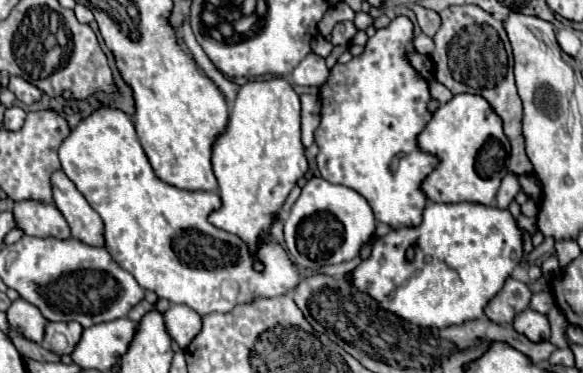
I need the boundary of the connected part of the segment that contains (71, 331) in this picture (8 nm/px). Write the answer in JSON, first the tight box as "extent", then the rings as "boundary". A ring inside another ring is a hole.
{"extent":[41,321,83,355],"boundary":[[[73,321],[73,323],[47,323],[41,347],[47,351],[53,351],[57,355],[71,355],[75,345],[81,339],[81,333],[83,333],[83,327],[77,321]]]}

